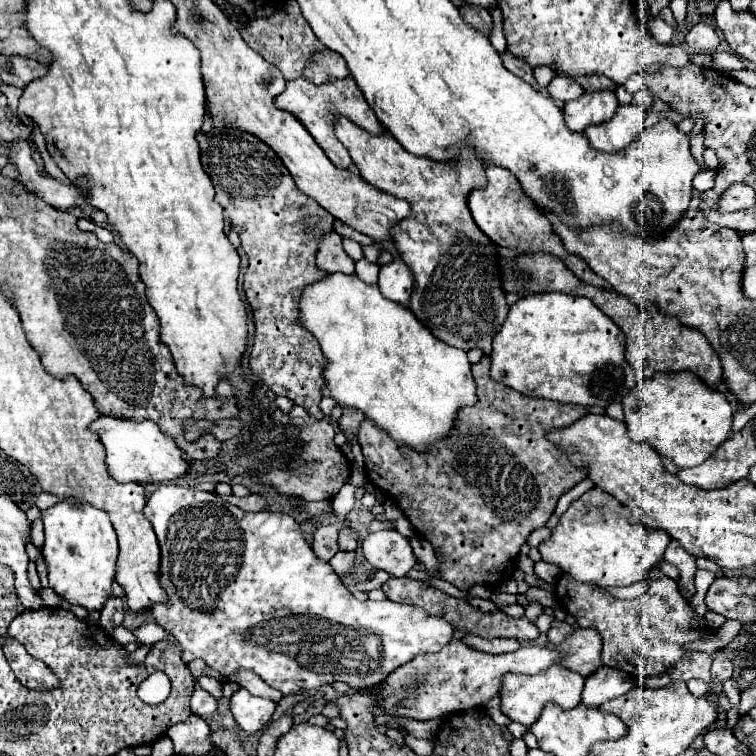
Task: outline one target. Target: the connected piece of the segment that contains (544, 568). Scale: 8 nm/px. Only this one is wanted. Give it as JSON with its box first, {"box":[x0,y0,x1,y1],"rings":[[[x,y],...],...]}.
{"box":[534,560,562,585],"rings":[[[542,560],[534,564],[534,572],[545,582],[556,585],[557,579],[562,575],[562,571],[554,564],[543,562]]]}

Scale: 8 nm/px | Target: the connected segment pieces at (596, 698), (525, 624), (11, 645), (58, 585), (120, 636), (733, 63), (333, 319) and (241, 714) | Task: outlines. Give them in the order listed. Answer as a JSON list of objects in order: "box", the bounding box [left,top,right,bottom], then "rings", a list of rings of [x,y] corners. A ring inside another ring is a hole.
[{"box":[581,666,633,708],"rings":[[[599,666],[597,672],[587,676],[587,680],[585,680],[581,704],[589,706],[589,708],[599,708],[605,700],[623,696],[631,688],[633,688],[633,680],[625,672],[613,670],[607,666]]]},{"box":[383,578,539,642],"rings":[[[389,578],[383,584],[383,592],[389,600],[399,602],[399,604],[411,604],[411,606],[421,606],[425,608],[431,616],[441,616],[447,622],[453,624],[455,630],[461,630],[465,634],[475,634],[481,638],[517,638],[519,642],[531,642],[539,638],[539,630],[535,628],[535,624],[531,620],[527,620],[525,616],[521,618],[511,618],[507,614],[503,614],[501,610],[495,610],[491,614],[485,614],[477,608],[473,608],[467,600],[463,598],[453,598],[437,588],[433,588],[431,584],[423,582],[423,580],[411,580],[411,578]]]},{"box":[3,642,59,690],"rings":[[[5,642],[3,648],[7,650],[7,662],[11,670],[19,678],[19,682],[31,690],[53,690],[59,686],[55,674],[37,658],[29,656],[29,652],[19,642]]]},{"box":[41,500,119,612],"rings":[[[63,500],[63,502],[55,504],[53,508],[45,510],[41,514],[41,518],[45,524],[45,544],[41,550],[47,560],[47,568],[49,568],[49,586],[69,604],[83,606],[87,612],[103,610],[105,602],[113,594],[111,584],[115,580],[115,566],[117,566],[117,556],[119,556],[117,534],[113,530],[113,524],[107,520],[107,514],[103,510],[93,508],[87,502],[71,504],[67,500]]]},{"box":[111,625,143,647],"rings":[[[122,625],[117,626],[113,634],[111,635],[112,639],[115,642],[118,642],[122,645],[128,644],[130,642],[135,642],[138,647],[141,647],[143,644],[132,634],[132,632]]]},{"box":[713,52,745,70],"rings":[[[715,52],[713,62],[717,68],[723,68],[723,70],[745,70],[743,60],[733,52]]]},{"box":[299,274,477,450],"rings":[[[327,274],[317,284],[307,286],[299,298],[299,324],[317,338],[323,356],[327,356],[323,376],[331,398],[337,404],[361,410],[395,440],[403,440],[415,450],[425,450],[425,444],[447,438],[459,408],[473,404],[477,398],[467,352],[439,342],[409,308],[387,300],[377,284],[367,284],[357,274]]]},{"box":[231,688,263,734],"rings":[[[239,688],[231,696],[231,712],[247,734],[263,730],[263,698],[249,696],[245,688]]]}]

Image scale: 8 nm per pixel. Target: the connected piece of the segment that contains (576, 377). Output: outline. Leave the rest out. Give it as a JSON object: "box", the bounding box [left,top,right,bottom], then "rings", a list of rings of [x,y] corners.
{"box":[491,294,637,408],"rings":[[[529,294],[517,300],[495,338],[491,360],[491,376],[497,382],[563,404],[607,408],[637,384],[637,374],[625,358],[625,334],[591,300],[567,294]]]}

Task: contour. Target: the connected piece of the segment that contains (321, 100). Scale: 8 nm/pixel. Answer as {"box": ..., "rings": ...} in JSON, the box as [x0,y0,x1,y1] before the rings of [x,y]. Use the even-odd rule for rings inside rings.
{"box":[275,76,383,168],"rings":[[[351,76],[347,80],[335,80],[331,84],[321,84],[321,86],[315,86],[309,80],[305,80],[305,78],[291,80],[291,82],[287,82],[285,92],[277,96],[275,106],[295,114],[301,120],[301,124],[309,130],[309,134],[315,138],[315,142],[321,144],[323,152],[329,156],[329,160],[337,168],[349,168],[349,152],[343,148],[343,144],[337,140],[335,132],[333,132],[333,124],[335,124],[337,116],[349,118],[353,124],[357,124],[359,128],[367,130],[369,134],[381,134],[383,132],[383,126],[375,118],[373,110],[365,102],[361,90],[357,88],[357,84],[355,84],[355,80]]]}

